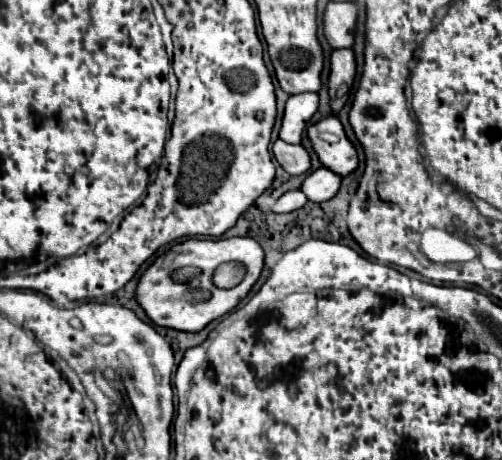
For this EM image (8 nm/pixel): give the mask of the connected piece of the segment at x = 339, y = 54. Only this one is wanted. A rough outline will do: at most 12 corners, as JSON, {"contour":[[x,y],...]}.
{"contour":[[352,49],[330,57],[330,99],[338,113],[356,79]]}

